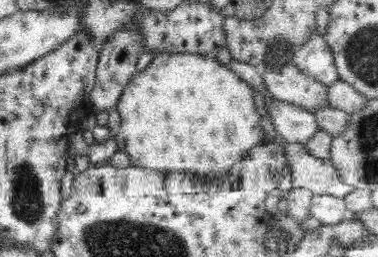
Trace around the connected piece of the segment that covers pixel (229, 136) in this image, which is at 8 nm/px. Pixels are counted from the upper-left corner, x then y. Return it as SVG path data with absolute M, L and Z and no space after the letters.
M162 53L156 55L149 65L143 70L137 72L130 78L128 86L124 87L124 92L120 96L120 102L117 104L118 114L120 114L120 128L114 132L114 137L118 139L120 149L118 152L126 152L130 154L132 164L144 168L153 168L154 170L167 171L188 171L194 174L207 175L209 177L225 178L234 164L240 162L249 156L254 148L259 148L264 144L264 128L262 128L262 116L260 108L256 102L256 94L252 90L252 85L246 82L234 69L228 65L219 62L214 56L206 56L190 53Z

